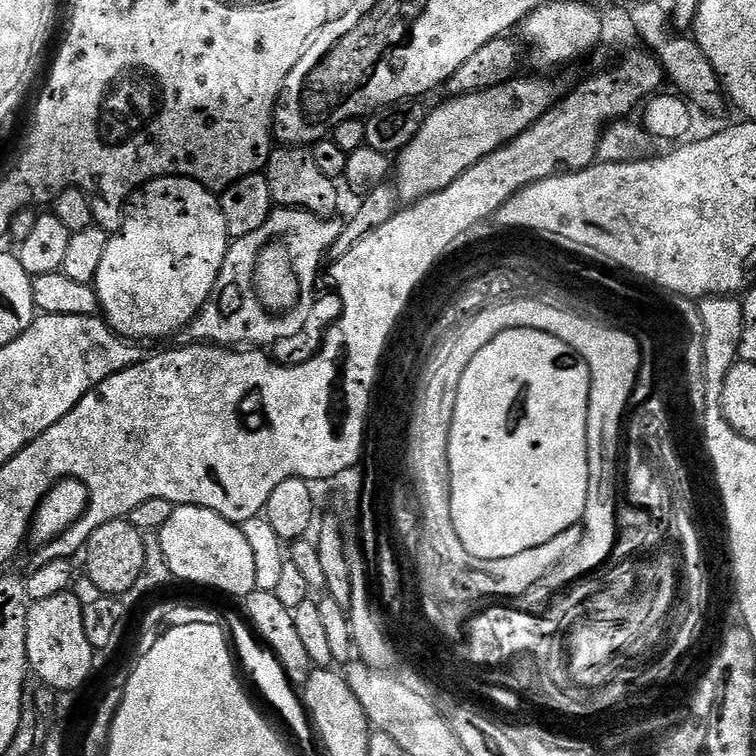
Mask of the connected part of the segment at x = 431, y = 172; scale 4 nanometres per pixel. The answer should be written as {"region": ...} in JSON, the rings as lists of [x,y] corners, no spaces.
{"region":[[[516,79],[484,92],[445,99],[437,109],[425,115],[424,125],[399,153],[400,165],[397,163],[394,168],[394,187],[401,201],[419,200],[421,196],[450,186],[450,182],[474,162],[524,132],[548,111],[554,100],[551,90],[540,80]]]}

